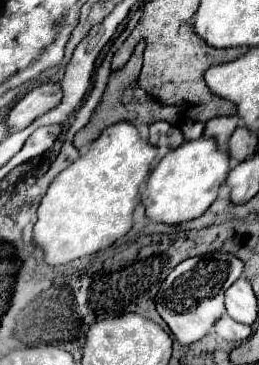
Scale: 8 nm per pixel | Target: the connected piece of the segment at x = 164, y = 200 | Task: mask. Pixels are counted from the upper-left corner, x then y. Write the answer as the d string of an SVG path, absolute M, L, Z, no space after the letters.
M211 138L183 142L171 150L149 174L147 190L141 196L145 216L149 222L181 224L199 218L215 200L221 184L229 172L229 152L219 148Z

